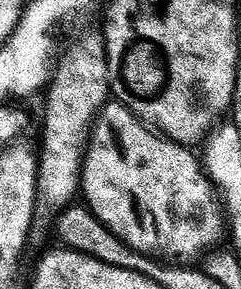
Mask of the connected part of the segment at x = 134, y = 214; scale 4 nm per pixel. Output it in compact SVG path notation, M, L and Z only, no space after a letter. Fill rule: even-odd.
M104 105L95 116L83 160L82 197L88 200L84 200L87 208L116 237L140 253L159 259L194 256L204 245L219 239L222 207L201 158L192 152L153 131L127 105Z

